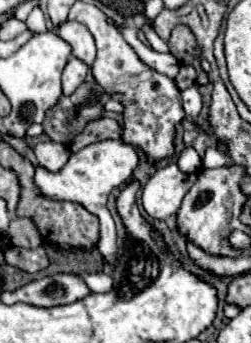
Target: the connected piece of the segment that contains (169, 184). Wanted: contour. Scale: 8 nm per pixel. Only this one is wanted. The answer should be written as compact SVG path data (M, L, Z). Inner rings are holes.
M169 163L147 181L143 187L143 207L155 219L177 215L183 197L189 193L197 173L183 173L175 163Z

